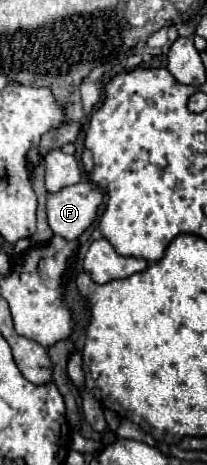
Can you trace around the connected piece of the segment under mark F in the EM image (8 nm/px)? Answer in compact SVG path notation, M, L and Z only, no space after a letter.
M87 180L49 194L47 218L51 230L65 240L77 240L95 222L101 202L103 192Z

